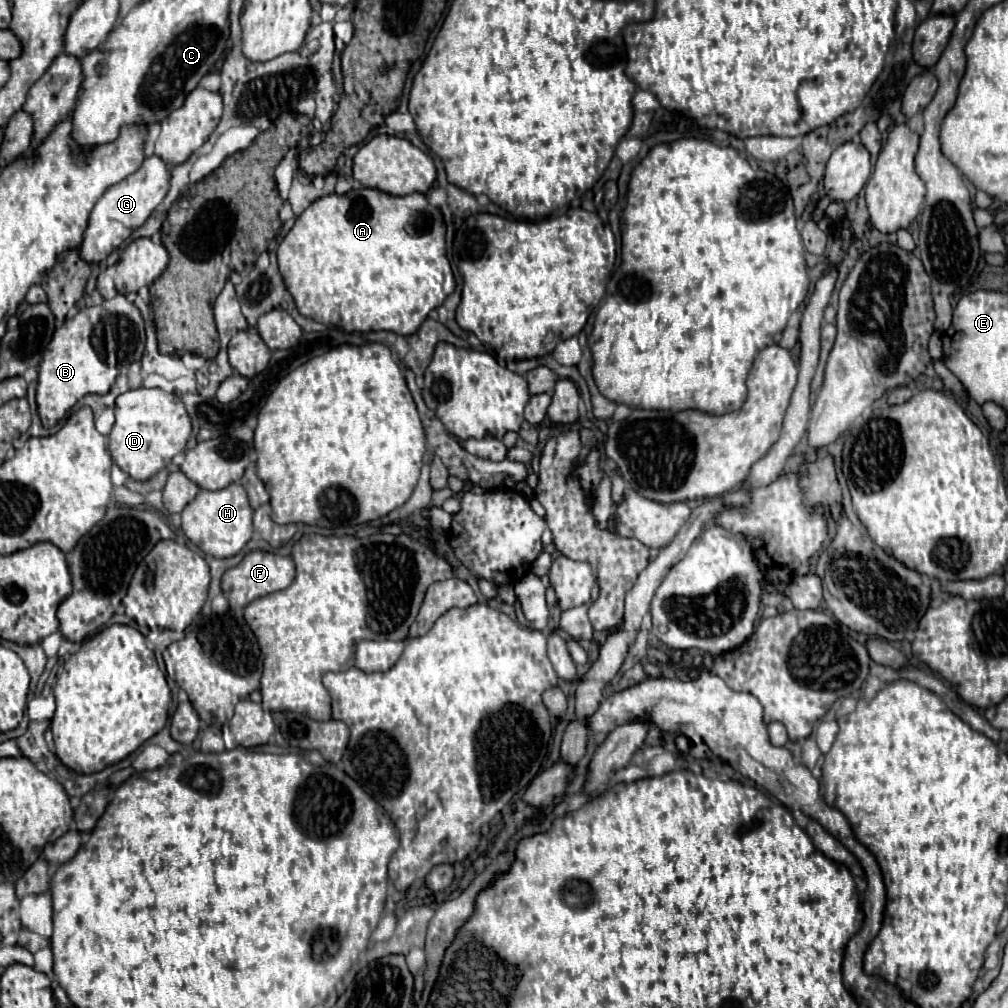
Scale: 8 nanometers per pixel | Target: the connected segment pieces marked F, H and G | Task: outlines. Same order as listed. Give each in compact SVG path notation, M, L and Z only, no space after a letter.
M249 552L235 568L229 568L223 578L221 578L221 588L223 594L227 596L231 608L243 608L247 606L251 600L283 590L287 588L295 578L295 564L291 560L291 556L281 556L281 554L271 554L271 552Z
M231 484L217 492L201 490L197 498L185 506L181 518L181 528L185 536L205 554L215 558L235 556L251 540L253 534L253 508L249 506L247 492L241 484Z
M149 156L143 160L141 168L127 176L125 180L121 180L119 184L111 186L95 204L91 216L89 216L89 224L85 230L85 238L79 250L79 256L83 262L103 262L115 248L123 246L129 236L143 226L143 222L151 216L151 212L161 204L161 200L165 198L169 190L169 170L167 164L157 158L157 156Z

